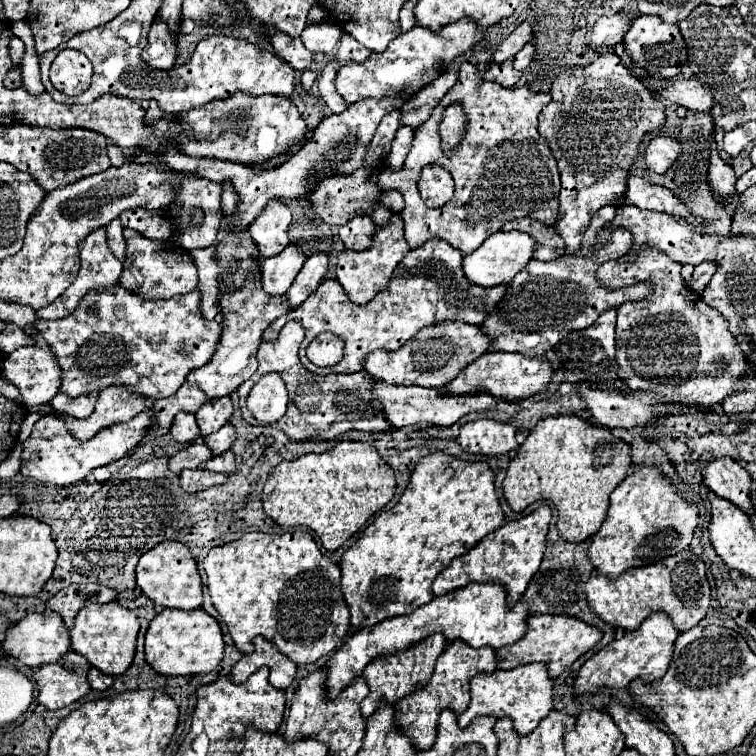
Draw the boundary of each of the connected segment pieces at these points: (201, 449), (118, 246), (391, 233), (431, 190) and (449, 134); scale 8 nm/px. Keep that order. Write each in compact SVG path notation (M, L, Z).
M191 443L187 449L179 451L169 459L169 469L179 475L183 469L199 469L203 463L213 459L213 451L205 443Z
M113 219L107 227L107 245L117 259L125 259L125 239L123 239L123 225L119 219Z
M393 213L393 219L387 227L379 227L371 249L367 251L341 251L337 257L337 281L343 285L343 289L347 291L347 295L357 301L357 303L367 303L369 299L373 299L379 291L387 289L393 269L399 265L399 261L405 257L405 253L409 251L409 245L403 237L403 223L401 223L401 215Z
M439 165L423 167L419 175L419 193L429 208L443 207L453 197L453 177Z
M449 105L445 109L443 123L441 123L441 141L445 151L453 151L453 147L461 141L463 129L465 129L465 115L461 113L461 107Z

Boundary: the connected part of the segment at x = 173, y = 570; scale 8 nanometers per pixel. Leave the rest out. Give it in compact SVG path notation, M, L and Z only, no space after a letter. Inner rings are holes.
M163 541L145 555L141 555L137 563L137 585L159 607L199 609L203 603L203 587L197 563L191 557L189 549L177 541Z

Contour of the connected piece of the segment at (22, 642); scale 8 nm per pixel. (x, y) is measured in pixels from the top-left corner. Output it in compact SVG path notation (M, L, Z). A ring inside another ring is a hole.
M27 613L19 623L11 625L7 629L7 637L3 641L3 651L15 659L19 659L23 665L37 669L43 663L53 663L59 657L63 657L69 651L69 631L63 625L63 619L53 613Z

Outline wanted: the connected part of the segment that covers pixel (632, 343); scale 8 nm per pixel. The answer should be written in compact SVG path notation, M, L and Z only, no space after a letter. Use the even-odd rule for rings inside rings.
M641 247L635 261L609 261L599 267L599 271L619 271L617 275L627 275L633 283L651 283L651 293L647 299L637 303L623 303L617 309L617 363L619 377L627 383L631 391L653 391L663 395L665 403L679 403L683 407L693 407L703 413L713 411L715 405L721 405L729 395L743 391L745 387L739 381L747 375L749 365L741 359L741 351L733 343L733 335L729 331L727 321L719 311L709 307L699 295L693 295L681 277L681 263L673 261L669 255L661 253L655 247ZM717 359L721 359L727 367L717 371Z

